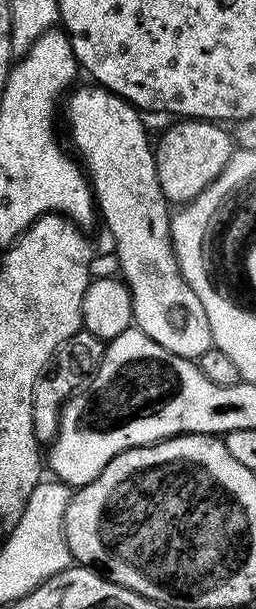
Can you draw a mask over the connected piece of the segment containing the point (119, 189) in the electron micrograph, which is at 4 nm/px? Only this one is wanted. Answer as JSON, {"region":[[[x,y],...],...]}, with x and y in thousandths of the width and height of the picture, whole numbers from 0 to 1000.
{"region":[[[387,140],[355,141],[301,141],[262,158],[242,189],[246,194],[250,189],[266,194],[266,222],[297,240],[293,253],[320,263],[344,297],[367,309],[387,358],[398,366],[406,360],[453,397],[453,432],[469,437],[465,450],[516,484],[527,535],[570,547],[570,553],[617,560],[633,573],[664,573],[664,580],[754,593],[777,591],[789,580],[832,570],[820,527],[805,527],[805,507],[789,507],[789,494],[773,494],[758,475],[727,468],[672,407],[664,335],[633,317],[633,304],[617,304],[602,241],[586,228],[578,235],[578,215],[547,197],[551,184],[473,156],[449,156]]]}

